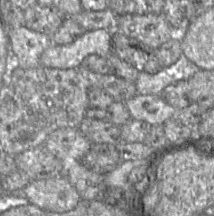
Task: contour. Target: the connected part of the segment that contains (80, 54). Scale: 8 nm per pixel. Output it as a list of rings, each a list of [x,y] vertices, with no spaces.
[[[87,30],[72,43],[51,44],[40,56],[40,66],[68,69],[79,66],[91,54],[106,57],[111,52],[112,32]]]

